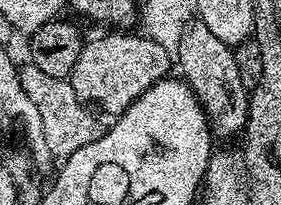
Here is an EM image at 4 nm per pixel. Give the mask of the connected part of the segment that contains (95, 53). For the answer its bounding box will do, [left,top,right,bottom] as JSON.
[69,33,171,117]

